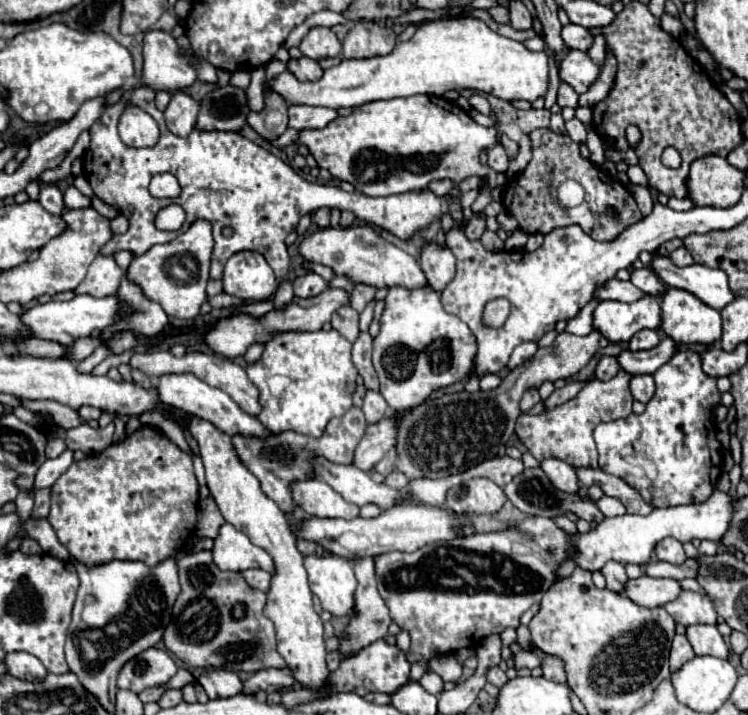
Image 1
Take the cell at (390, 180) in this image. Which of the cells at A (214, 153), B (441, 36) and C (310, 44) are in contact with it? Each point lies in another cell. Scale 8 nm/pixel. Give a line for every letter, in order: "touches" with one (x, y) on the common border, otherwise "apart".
A: touches (388, 195)
B: touches (399, 96)
C: apart

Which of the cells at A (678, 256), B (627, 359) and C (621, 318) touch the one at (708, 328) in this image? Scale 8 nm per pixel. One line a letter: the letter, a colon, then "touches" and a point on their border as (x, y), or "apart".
A: apart
B: touches (670, 338)
C: touches (660, 313)

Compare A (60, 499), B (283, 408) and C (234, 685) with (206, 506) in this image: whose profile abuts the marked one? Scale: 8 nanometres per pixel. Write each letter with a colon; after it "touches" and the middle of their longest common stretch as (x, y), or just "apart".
A: touches (197, 516)
B: apart
C: apart

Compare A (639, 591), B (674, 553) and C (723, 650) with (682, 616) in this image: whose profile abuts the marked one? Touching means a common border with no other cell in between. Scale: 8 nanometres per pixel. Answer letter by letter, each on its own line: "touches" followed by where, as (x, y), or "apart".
A: touches (673, 599)
B: apart
C: touches (702, 623)

